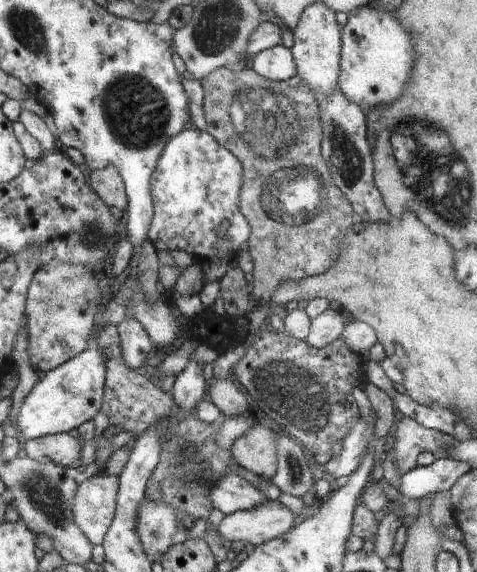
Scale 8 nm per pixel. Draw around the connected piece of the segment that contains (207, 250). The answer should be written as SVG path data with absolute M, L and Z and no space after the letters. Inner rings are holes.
M193 126L183 133L177 134L165 146L164 156L154 175L152 198L154 200L155 216L152 218L151 229L148 231L148 242L158 251L181 250L192 255L197 261L222 257L227 252L235 259L239 248L247 244L251 237L248 220L240 211L240 190L243 185L243 164L231 151L220 146L206 131L200 131ZM229 224L225 235L220 234L220 226Z

